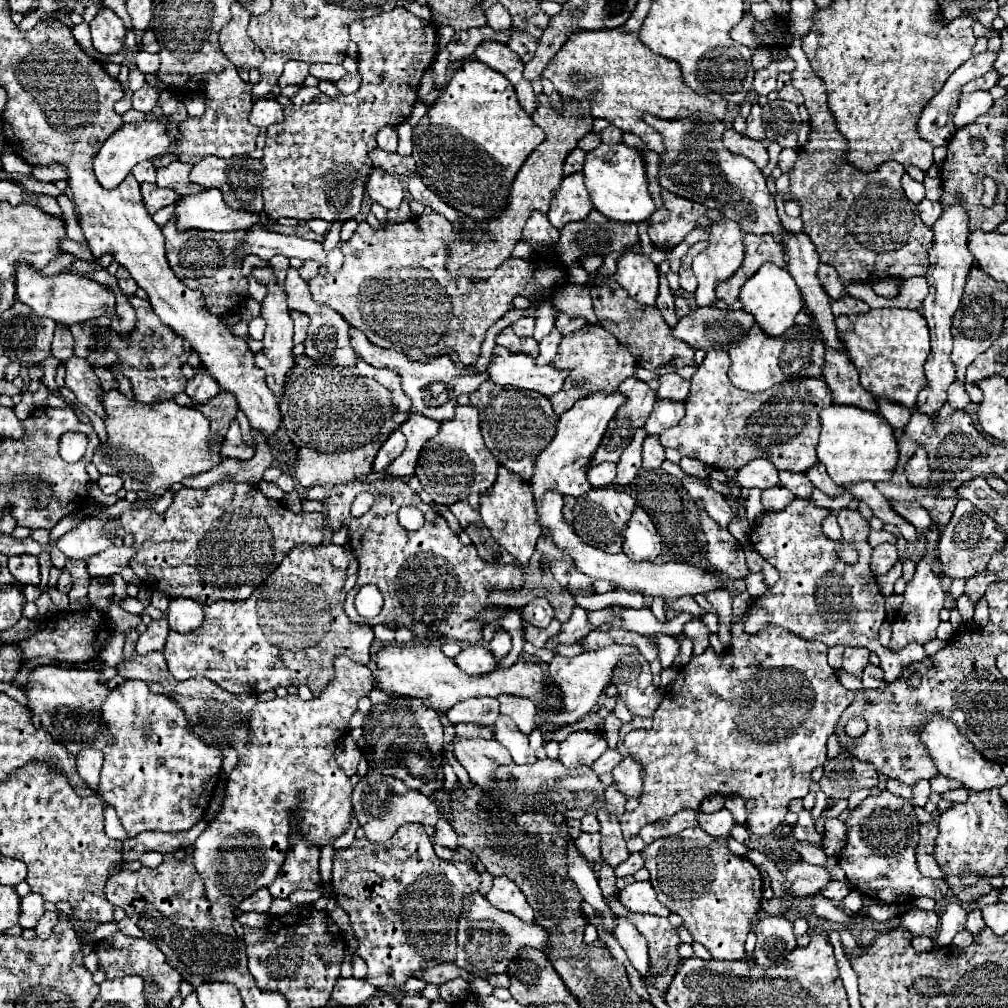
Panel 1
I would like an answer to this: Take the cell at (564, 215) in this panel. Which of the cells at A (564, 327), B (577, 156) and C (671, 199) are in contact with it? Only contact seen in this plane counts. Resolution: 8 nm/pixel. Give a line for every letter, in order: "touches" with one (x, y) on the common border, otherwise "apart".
A: apart
B: touches (573, 173)
C: apart

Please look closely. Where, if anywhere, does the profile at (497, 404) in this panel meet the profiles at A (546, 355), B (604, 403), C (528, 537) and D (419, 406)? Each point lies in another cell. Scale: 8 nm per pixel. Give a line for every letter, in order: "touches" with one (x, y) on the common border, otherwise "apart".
A: apart
B: touches (542, 449)
C: touches (513, 472)
D: touches (478, 387)

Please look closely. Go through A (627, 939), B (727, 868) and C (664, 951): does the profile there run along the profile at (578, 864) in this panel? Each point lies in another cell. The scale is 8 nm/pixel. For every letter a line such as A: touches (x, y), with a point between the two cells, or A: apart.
A: touches (612, 924)
B: apart
C: touches (609, 907)

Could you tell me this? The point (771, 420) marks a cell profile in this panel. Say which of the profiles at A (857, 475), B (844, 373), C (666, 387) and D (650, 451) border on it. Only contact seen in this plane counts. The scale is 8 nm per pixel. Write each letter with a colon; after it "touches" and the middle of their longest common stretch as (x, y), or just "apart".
A: touches (820, 430)
B: touches (829, 389)
C: touches (688, 391)
D: touches (660, 443)

